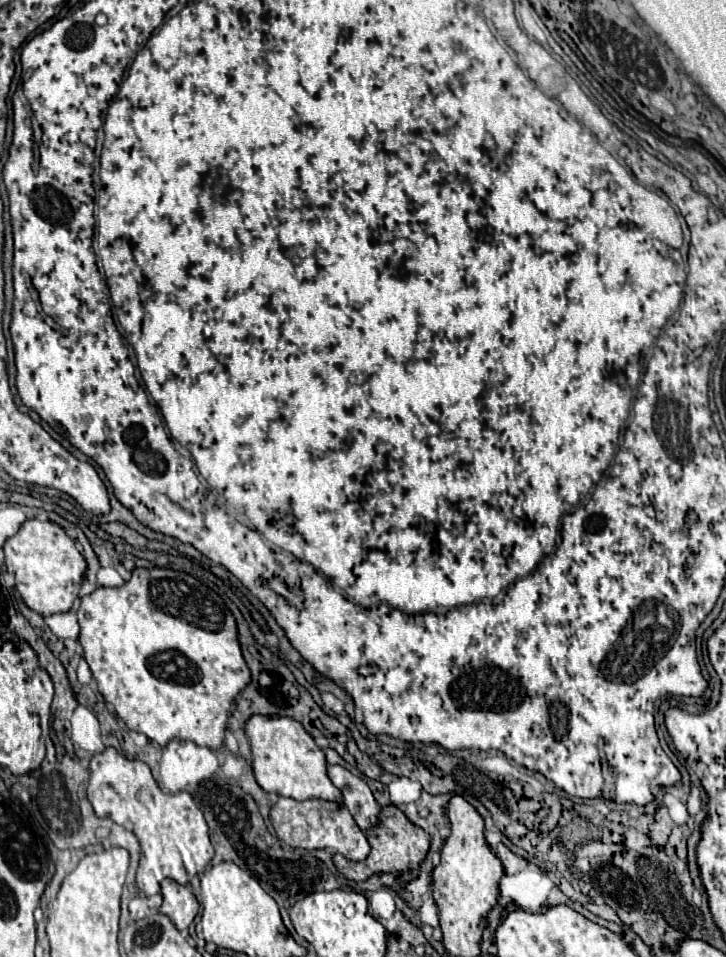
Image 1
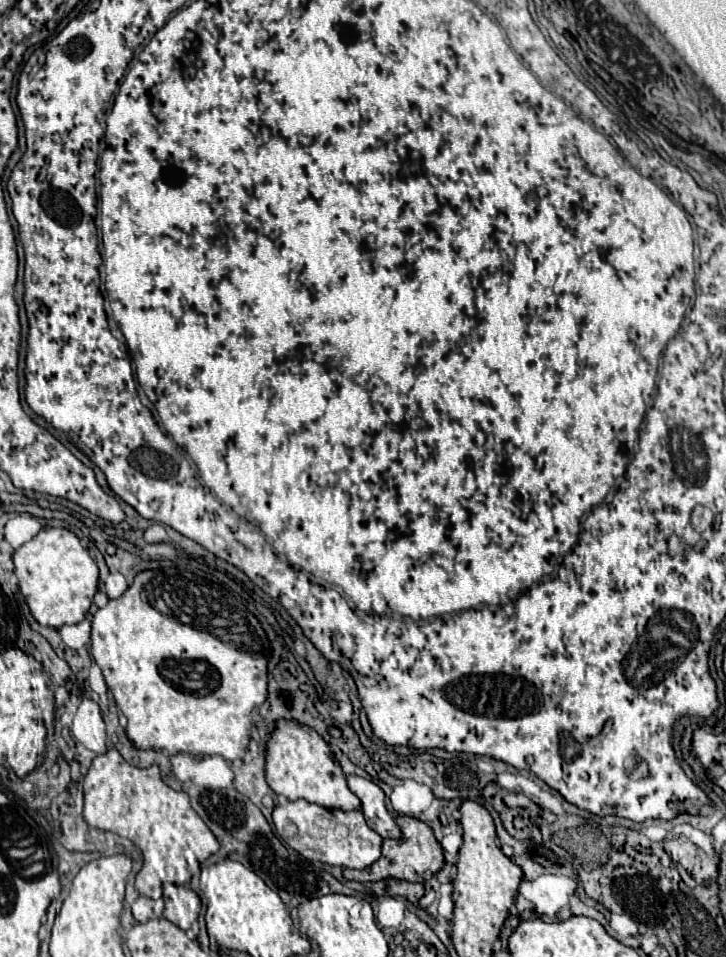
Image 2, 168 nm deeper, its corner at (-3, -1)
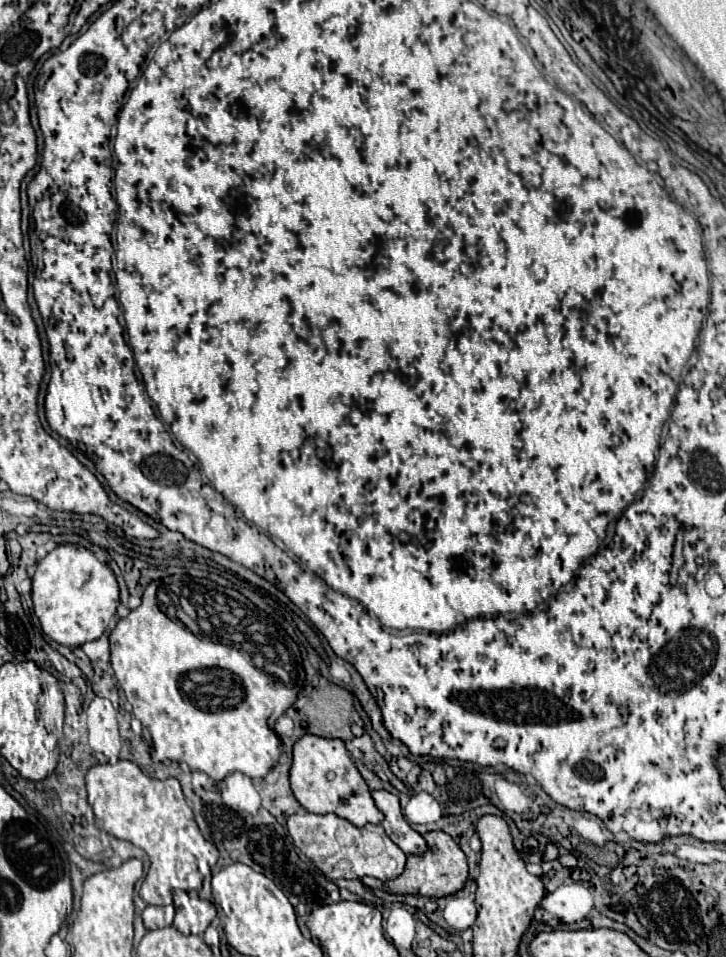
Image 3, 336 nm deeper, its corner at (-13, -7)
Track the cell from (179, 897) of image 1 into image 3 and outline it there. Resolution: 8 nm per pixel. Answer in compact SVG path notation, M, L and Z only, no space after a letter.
M177 907L177 911L175 911L175 921L173 921L173 925L175 925L183 935L189 935L189 933L191 933L191 927L189 927L187 915L185 915L185 911L179 909L179 907Z

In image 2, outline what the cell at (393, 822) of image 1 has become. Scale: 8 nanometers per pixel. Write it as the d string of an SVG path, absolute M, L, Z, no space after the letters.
M397 815L395 823L401 829L399 839L385 839L381 857L367 869L343 869L343 877L349 881L381 881L381 879L405 879L405 881L425 881L433 873L437 873L443 865L443 849L435 839L431 827L415 817Z

